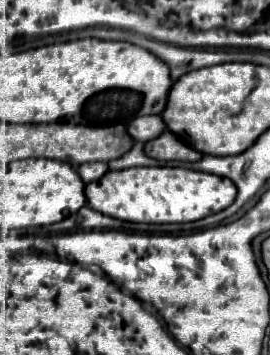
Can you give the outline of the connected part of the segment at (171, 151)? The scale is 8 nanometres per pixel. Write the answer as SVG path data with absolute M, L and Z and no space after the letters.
M165 130L163 134L159 134L157 138L149 140L143 150L145 150L145 154L147 154L149 158L165 160L165 162L169 162L169 160L197 162L197 160L201 160L201 156L203 156L203 154L199 154L197 150L189 148L187 144L183 144L179 138L175 138L175 136L173 136L171 132L167 132L167 130Z

